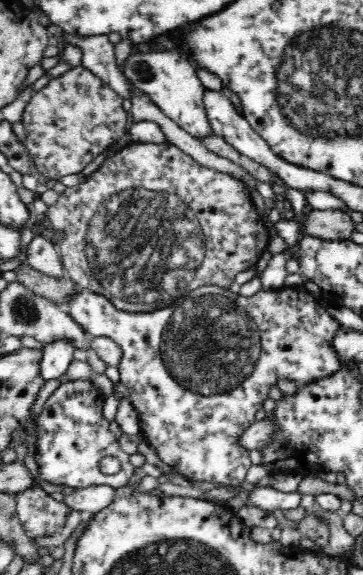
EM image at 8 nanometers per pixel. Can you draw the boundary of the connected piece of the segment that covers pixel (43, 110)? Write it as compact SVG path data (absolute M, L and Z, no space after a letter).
M82 65L70 70L70 81L66 81L66 85L54 85L54 81L48 81L48 85L40 84L23 111L24 119L20 130L28 134L26 148L34 173L57 181L64 175L80 174L98 155L114 142L118 142L128 130L128 112L122 108L122 101L121 95Z

